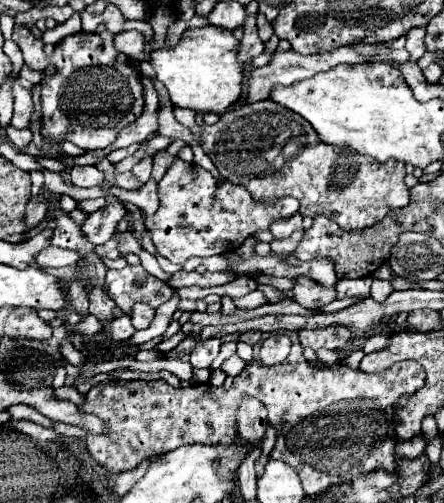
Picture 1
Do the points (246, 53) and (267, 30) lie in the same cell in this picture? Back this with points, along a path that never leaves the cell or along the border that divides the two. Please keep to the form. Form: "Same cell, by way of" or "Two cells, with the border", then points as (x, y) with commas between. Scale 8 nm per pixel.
Two cells, with the border (256, 15), (256, 24), (259, 37), (265, 43), (267, 43)

